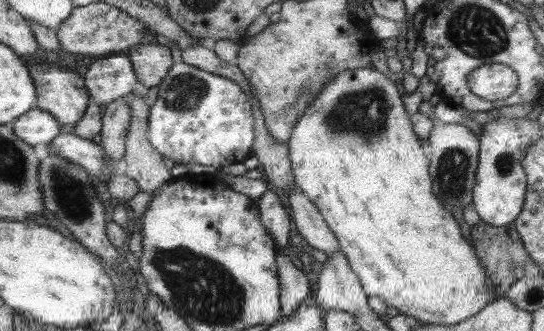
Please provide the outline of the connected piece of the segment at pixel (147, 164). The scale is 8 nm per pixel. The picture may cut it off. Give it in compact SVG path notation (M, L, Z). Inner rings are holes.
M131 94L128 104L132 109L132 124L128 131L126 150L126 174L136 181L143 193L151 193L172 179L169 167L163 163L163 156L150 144L149 115L150 107L141 95Z

